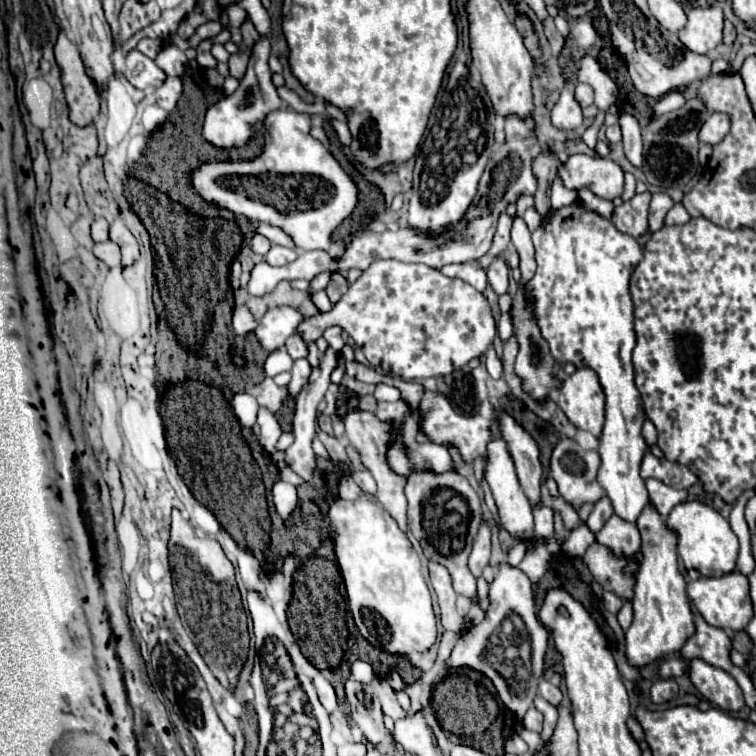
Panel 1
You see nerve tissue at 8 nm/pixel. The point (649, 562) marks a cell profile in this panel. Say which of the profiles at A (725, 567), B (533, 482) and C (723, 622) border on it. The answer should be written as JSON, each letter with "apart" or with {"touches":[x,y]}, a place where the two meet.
{"A":{"touches":[676,544]},"B":"apart","C":{"touches":[688,597]}}

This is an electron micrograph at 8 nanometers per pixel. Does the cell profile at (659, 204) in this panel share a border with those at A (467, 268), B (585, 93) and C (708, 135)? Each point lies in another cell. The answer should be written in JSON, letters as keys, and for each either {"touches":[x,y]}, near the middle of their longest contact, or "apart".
{"A":"apart","B":"apart","C":"apart"}

